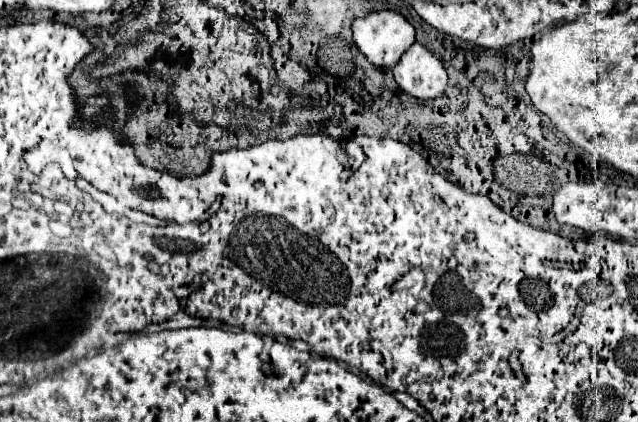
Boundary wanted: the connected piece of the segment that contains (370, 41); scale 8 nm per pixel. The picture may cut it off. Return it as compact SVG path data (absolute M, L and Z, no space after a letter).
M378 11L352 23L354 43L366 59L384 69L392 69L402 53L414 45L414 27L398 13Z

